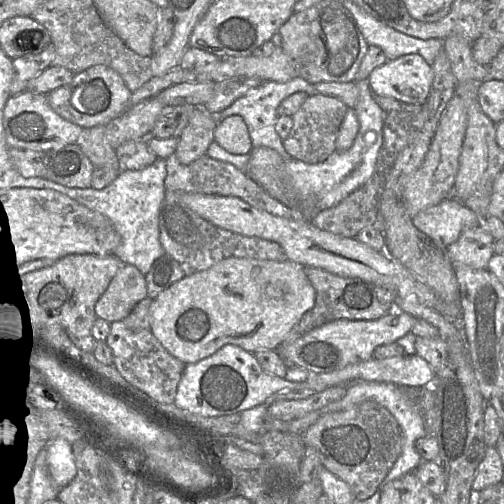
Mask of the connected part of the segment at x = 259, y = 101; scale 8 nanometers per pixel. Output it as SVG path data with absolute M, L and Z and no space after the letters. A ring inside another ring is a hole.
M296 76L286 82L263 81L256 87L249 89L245 95L235 100L230 106L214 115L217 122L231 115L239 115L245 121L253 147L268 147L276 150L284 160L290 159L290 155L283 147L283 141L275 131L277 121L277 108L279 104L291 94L296 92L314 93L314 84Z

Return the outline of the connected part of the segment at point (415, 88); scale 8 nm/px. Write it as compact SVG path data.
M419 54L387 60L367 77L371 90L402 103L424 104L433 82L433 69Z

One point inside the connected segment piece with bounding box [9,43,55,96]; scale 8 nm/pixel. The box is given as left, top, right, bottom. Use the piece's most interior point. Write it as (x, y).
(25, 68)

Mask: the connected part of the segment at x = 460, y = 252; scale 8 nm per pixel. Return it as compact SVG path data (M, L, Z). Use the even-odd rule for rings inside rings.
M480 226L462 231L459 239L447 247L452 263L465 264L473 269L486 269L494 255L495 239Z

